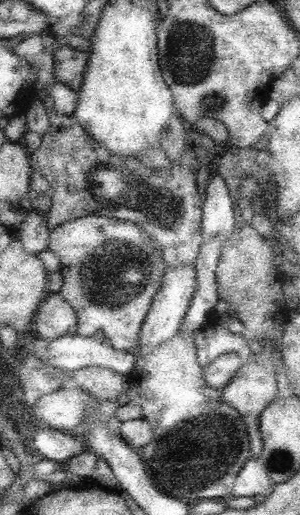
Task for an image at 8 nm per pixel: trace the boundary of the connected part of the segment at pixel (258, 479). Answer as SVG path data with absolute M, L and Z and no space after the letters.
M250 456L234 480L232 495L234 497L268 495L273 490L273 485L262 460L256 456Z

